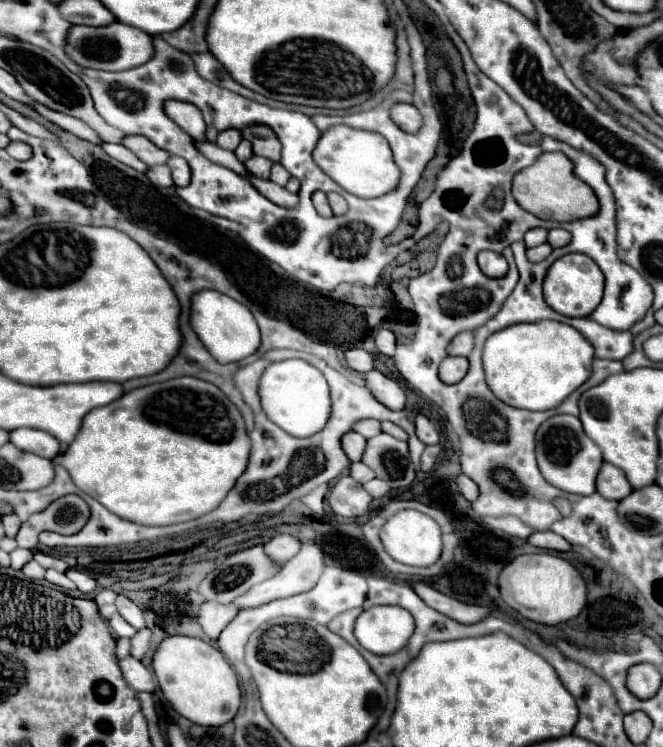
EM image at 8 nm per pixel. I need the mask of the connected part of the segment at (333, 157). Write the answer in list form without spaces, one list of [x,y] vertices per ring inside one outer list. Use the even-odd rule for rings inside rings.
[[[344,124],[332,126],[318,138],[314,148],[314,162],[322,172],[326,172],[338,186],[346,192],[360,196],[360,198],[376,198],[396,188],[400,170],[392,160],[392,150],[388,142],[376,134],[366,130],[356,130]]]

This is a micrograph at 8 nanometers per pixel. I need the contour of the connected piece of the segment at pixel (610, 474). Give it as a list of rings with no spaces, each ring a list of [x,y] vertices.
[[[602,464],[598,472],[598,482],[596,482],[596,492],[600,496],[606,496],[606,500],[622,500],[632,492],[632,486],[628,484],[624,472],[612,464]]]

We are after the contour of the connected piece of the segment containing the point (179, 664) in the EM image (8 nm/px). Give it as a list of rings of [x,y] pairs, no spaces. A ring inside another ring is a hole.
[[[164,638],[152,656],[152,670],[170,706],[180,716],[188,718],[198,726],[222,726],[234,718],[240,706],[240,688],[234,670],[218,648],[198,638]]]

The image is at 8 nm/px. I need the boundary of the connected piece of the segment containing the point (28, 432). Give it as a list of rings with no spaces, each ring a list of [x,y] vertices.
[[[16,428],[10,432],[10,442],[16,448],[22,448],[22,452],[34,452],[36,456],[52,460],[58,454],[60,442],[44,432],[44,430],[34,430],[34,428]]]

